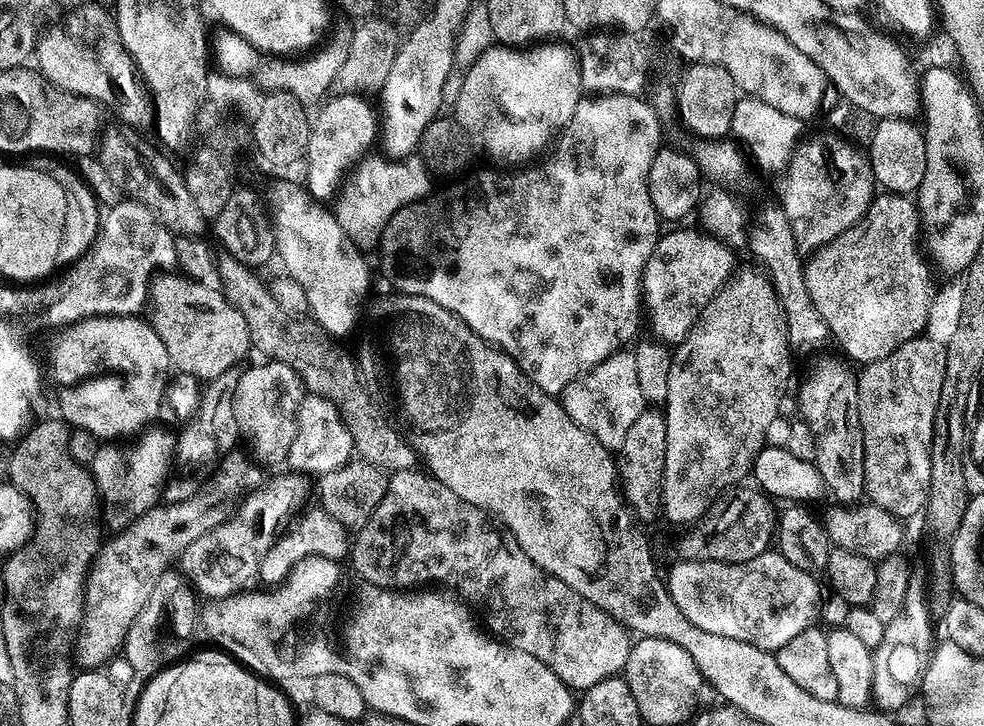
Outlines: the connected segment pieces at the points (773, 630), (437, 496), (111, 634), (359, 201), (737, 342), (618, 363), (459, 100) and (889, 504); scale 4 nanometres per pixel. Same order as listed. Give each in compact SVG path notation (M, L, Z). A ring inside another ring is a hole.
M777 550L763 552L758 554L758 558L737 564L713 560L680 560L666 572L668 591L678 602L678 610L682 610L682 614L686 614L686 618L690 618L698 630L722 634L722 638L738 638L738 642L750 642L750 646L758 646L771 653L786 646L794 634L802 634L802 630L817 623L822 612L822 599L820 584L816 580L813 573L792 566Z
M407 468L401 472L393 472L388 476L388 489L382 502L378 502L378 510L374 510L370 522L366 522L366 526L359 528L351 541L351 560L351 571L359 579L370 582L379 588L416 590L421 586L443 586L445 589L451 590L463 603L468 605L469 609L474 610L475 615L482 621L483 627L497 640L502 640L511 648L517 648L526 654L534 654L534 658L538 658L538 662L546 662L546 666L550 666L550 670L554 670L554 674L558 674L558 678L562 678L564 685L573 690L583 690L594 686L594 682L602 682L608 676L621 675L626 666L626 658L634 643L628 629L623 628L614 618L610 618L610 614L598 610L593 604L585 604L578 594L574 594L574 590L570 590L570 586L566 586L566 582L546 574L533 560L526 558L526 550L522 550L522 546L518 546L518 542L507 528L497 523L493 517L483 512L478 506L470 506L470 502L462 502L462 498L458 498L458 494L454 494L454 490L446 490L446 486L442 486L442 482L438 482L424 470Z
M233 450L223 453L216 461L215 473L205 480L200 491L194 493L188 500L165 504L157 502L153 508L146 510L142 515L135 517L117 536L112 536L103 541L100 551L97 552L92 565L89 568L84 581L84 604L80 625L74 633L74 660L81 669L96 670L111 658L119 653L124 646L124 639L142 606L150 598L158 578L169 571L172 559L183 557L184 551L190 546L190 542L198 542L202 534L222 526L222 522L232 519L232 515L240 507L241 500L264 483L266 476L262 474L261 465L253 462L243 451Z
M380 154L372 155L365 155L347 173L348 181L346 176L339 185L340 197L337 198L336 204L334 203L338 226L342 226L350 242L354 242L361 250L375 249L390 218L394 218L398 210L409 208L412 204L425 199L433 191L434 183L428 167L419 155L405 156L402 160L389 160Z
M744 268L728 277L722 287L714 294L712 301L700 311L700 316L694 322L690 334L686 334L684 341L675 345L670 362L670 378L666 381L666 398L662 405L664 421L666 422L666 462L664 463L664 489L662 490L662 516L672 524L695 525L706 514L708 507L716 501L723 492L739 485L745 475L751 473L756 455L765 447L768 431L772 428L776 416L781 415L780 402L785 399L784 387L792 376L792 352L788 343L788 331L784 321L784 311L771 280L763 271L755 272L752 268Z
M621 350L608 356L589 372L583 372L565 386L562 403L566 414L582 426L582 430L590 430L602 446L610 450L618 450L622 442L626 442L626 433L638 419L638 414L646 411L646 401L642 398L642 390L638 386L638 369L631 351Z
M540 44L537 48L532 48L529 52L522 51L516 46L496 46L498 48L488 48L472 65L468 68L468 73L464 76L464 81L460 84L460 89L456 92L456 113L454 119L460 128L468 136L473 145L476 144L488 156L493 156L500 166L524 166L529 163L528 160L535 152L540 152L544 147L547 149L553 143L554 137L570 122L578 102L582 98L582 89L580 86L580 62L575 51L572 52L564 44Z
M921 334L903 341L892 353L865 363L856 378L858 418L864 447L864 494L871 503L897 518L919 517L930 490L930 442L938 390L942 390L942 377L946 374L946 354L941 341L927 340L926 337Z

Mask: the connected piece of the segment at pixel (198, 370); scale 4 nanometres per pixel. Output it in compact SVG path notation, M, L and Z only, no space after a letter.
M160 274L149 283L147 312L147 319L153 330L158 334L158 338L162 338L162 346L166 346L169 365L176 372L185 372L201 382L211 382L219 376L229 375L233 371L231 368L252 348L250 332L246 330L246 320L242 318L242 314L238 314L238 310L219 287L200 284L183 274Z

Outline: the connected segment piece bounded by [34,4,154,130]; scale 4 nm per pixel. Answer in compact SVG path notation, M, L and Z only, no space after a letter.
M88 4L84 12L70 13L61 32L56 28L41 31L34 47L34 64L54 86L95 100L105 109L113 108L133 130L144 130L140 128L153 123L154 105L118 34L115 15L100 4Z

